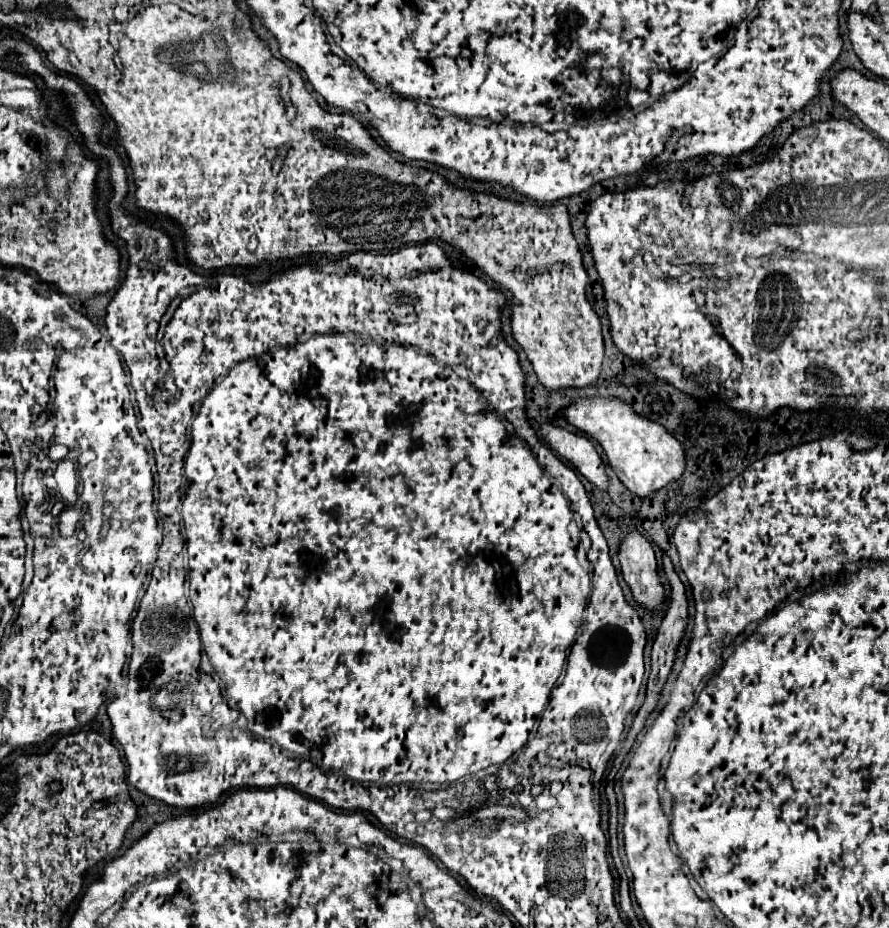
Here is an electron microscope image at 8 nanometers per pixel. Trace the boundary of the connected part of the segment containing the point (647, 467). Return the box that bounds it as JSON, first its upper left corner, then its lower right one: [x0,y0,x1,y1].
[563,397,685,499]

